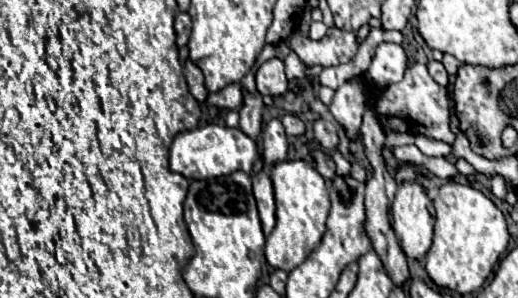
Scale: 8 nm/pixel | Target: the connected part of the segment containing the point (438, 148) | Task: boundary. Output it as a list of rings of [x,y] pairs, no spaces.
[[[415,136],[415,146],[425,154],[425,156],[447,156],[451,152],[451,146],[433,138],[425,138],[425,136]]]

